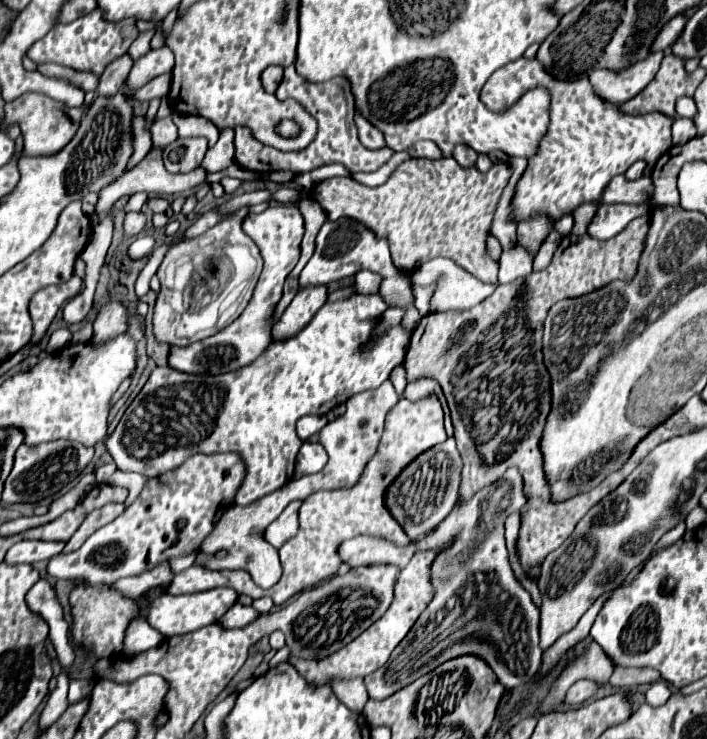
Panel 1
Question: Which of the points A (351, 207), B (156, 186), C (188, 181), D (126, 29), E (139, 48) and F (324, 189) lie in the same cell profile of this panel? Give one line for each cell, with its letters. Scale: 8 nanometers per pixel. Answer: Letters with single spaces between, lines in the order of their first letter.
A F
B C
D
E

